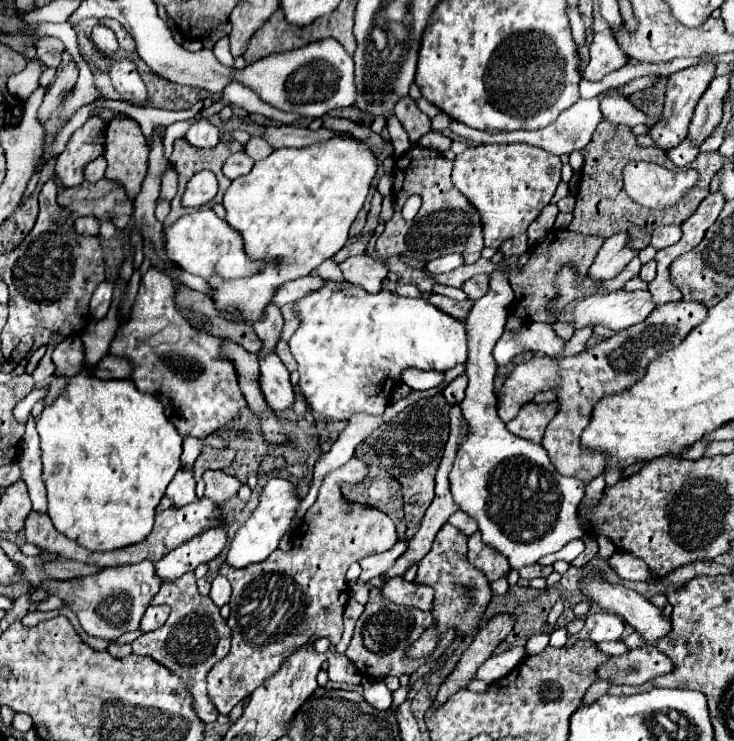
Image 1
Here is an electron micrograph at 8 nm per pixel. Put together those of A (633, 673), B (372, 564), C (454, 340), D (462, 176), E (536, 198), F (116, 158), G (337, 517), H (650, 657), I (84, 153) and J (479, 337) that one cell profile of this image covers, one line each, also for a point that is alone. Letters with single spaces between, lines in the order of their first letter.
A H
B
C
D E
F
G
I
J

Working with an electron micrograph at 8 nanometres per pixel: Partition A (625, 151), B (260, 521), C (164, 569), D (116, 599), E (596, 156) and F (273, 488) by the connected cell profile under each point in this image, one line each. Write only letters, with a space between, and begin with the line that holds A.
A E
B F
C
D

